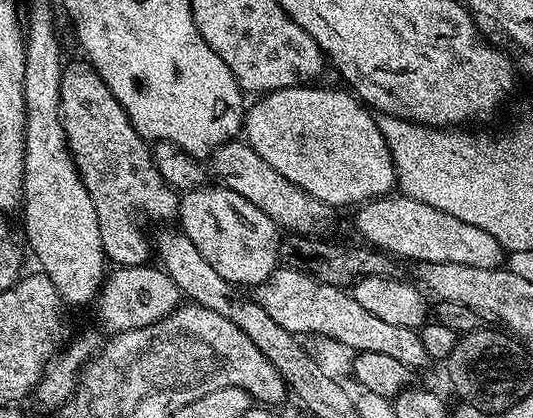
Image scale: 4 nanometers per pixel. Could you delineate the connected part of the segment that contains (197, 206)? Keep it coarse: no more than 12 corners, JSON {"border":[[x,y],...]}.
{"border":[[221,183],[188,189],[177,224],[239,287],[279,268],[280,228]]}

